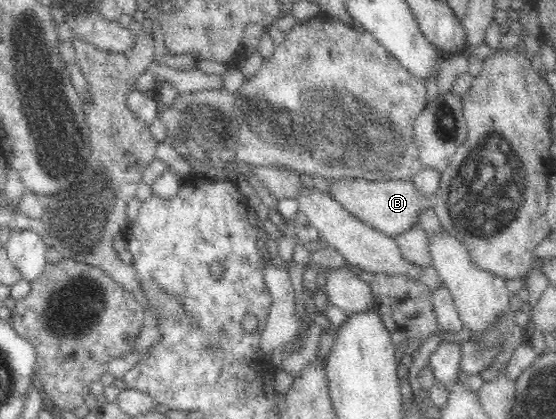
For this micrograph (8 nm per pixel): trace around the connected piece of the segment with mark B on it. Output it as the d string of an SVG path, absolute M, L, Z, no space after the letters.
M343 178L326 180L328 195L332 196L351 216L364 222L370 228L387 237L405 233L418 224L418 213L432 206L428 200L416 191L410 180L387 179L386 181L366 181L366 178Z

